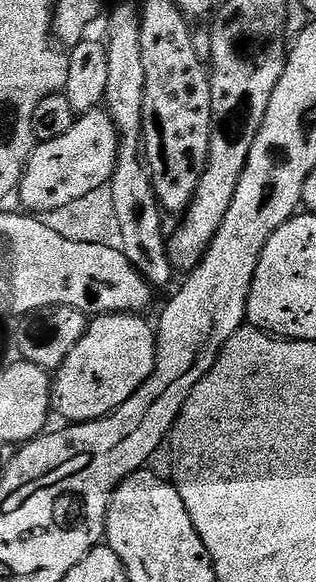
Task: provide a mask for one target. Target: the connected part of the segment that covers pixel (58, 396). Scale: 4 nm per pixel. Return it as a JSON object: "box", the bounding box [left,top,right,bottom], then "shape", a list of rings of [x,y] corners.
{"box":[51,313,157,424],"shape":[[[122,313],[119,315],[98,315],[86,326],[85,335],[77,342],[75,349],[71,349],[69,356],[61,363],[55,372],[55,378],[51,383],[51,407],[54,412],[57,411],[70,424],[90,423],[93,419],[101,419],[104,415],[110,415],[119,405],[123,405],[123,401],[127,401],[127,397],[131,397],[139,389],[139,385],[143,385],[143,381],[147,381],[147,377],[151,377],[153,366],[157,363],[157,336],[151,323],[145,320],[137,313]]]}

